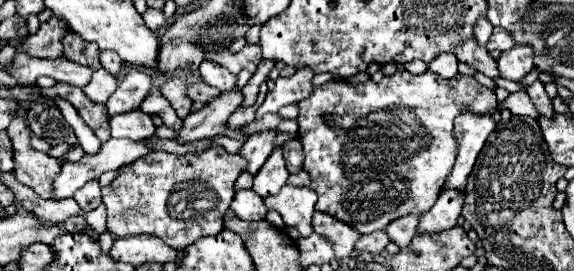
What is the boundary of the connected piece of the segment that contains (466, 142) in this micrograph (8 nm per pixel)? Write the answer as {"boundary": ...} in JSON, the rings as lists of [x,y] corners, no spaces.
{"boundary":[[[462,112],[454,120],[454,138],[458,142],[458,156],[442,190],[450,190],[450,188],[460,190],[460,192],[464,190],[466,180],[472,172],[472,166],[486,138],[490,136],[490,132],[494,132],[494,128],[496,124],[490,116],[478,116],[474,112]]]}

